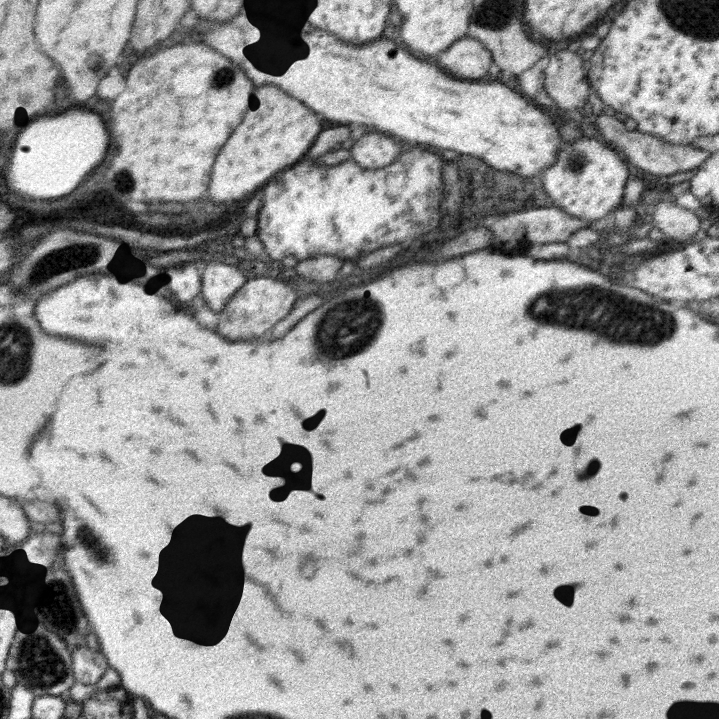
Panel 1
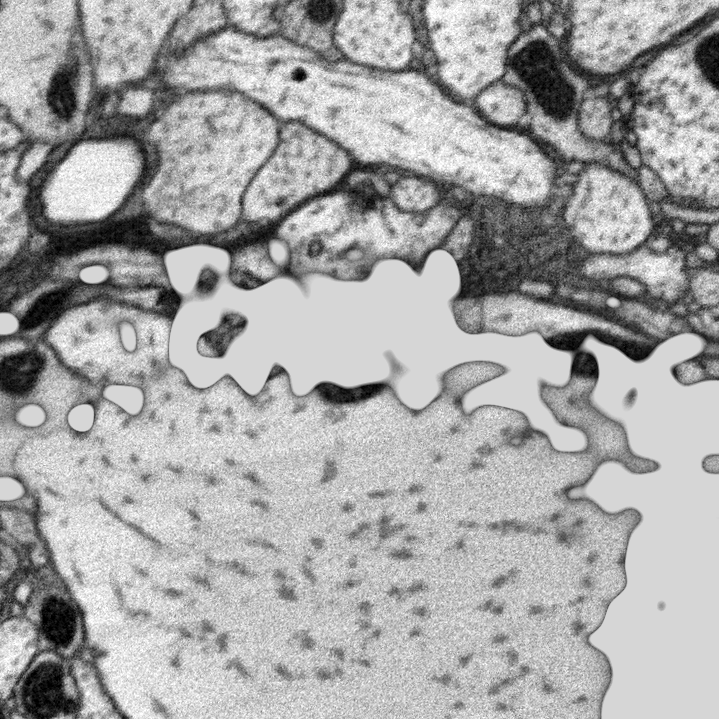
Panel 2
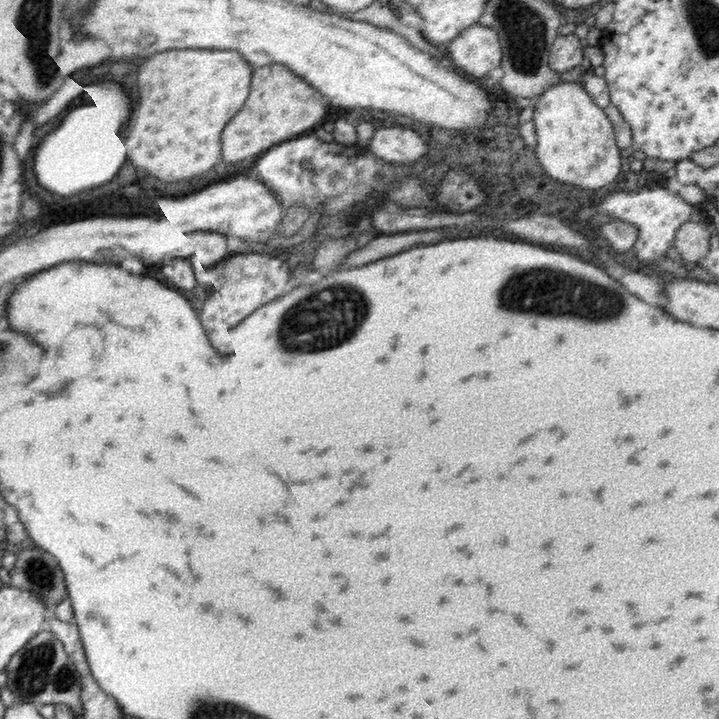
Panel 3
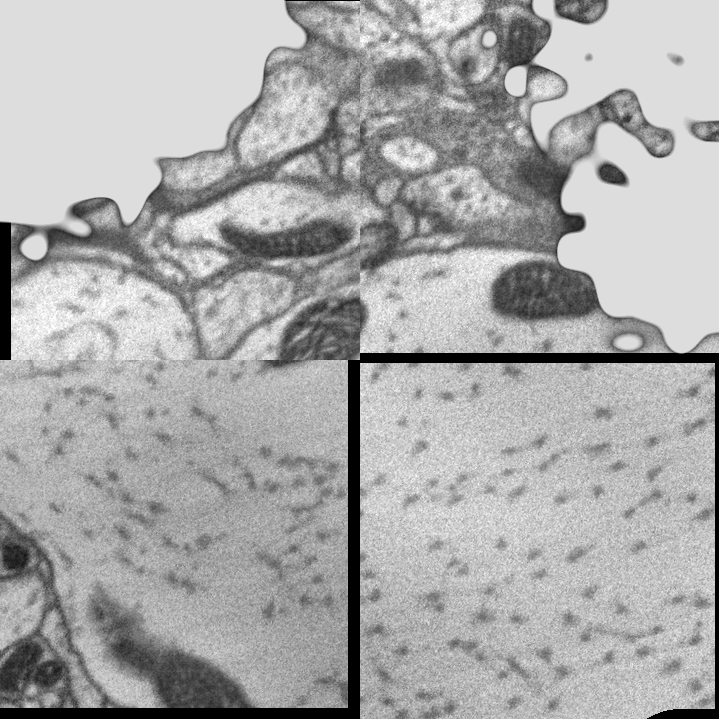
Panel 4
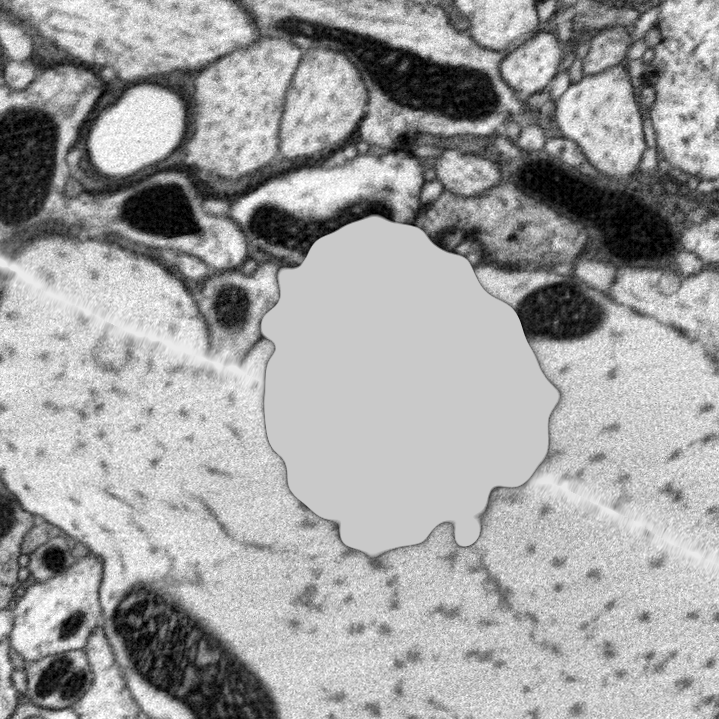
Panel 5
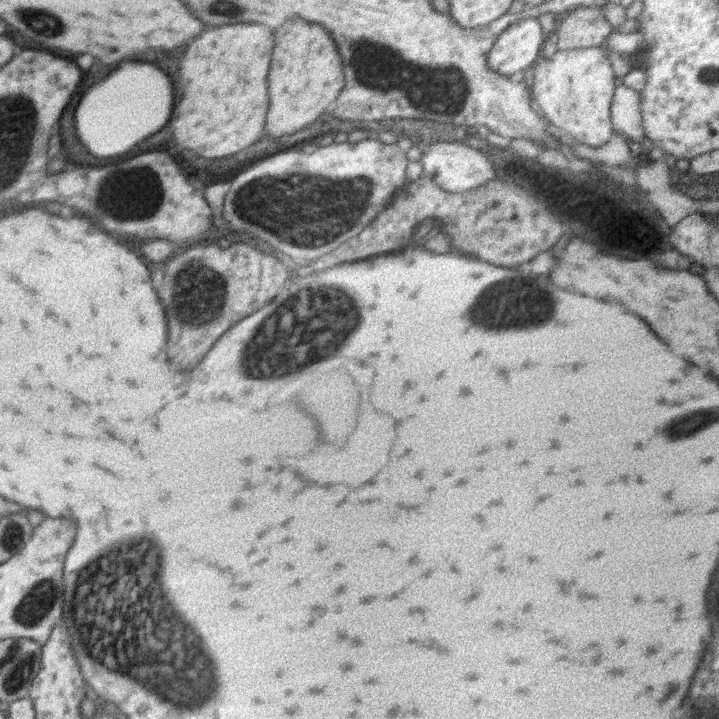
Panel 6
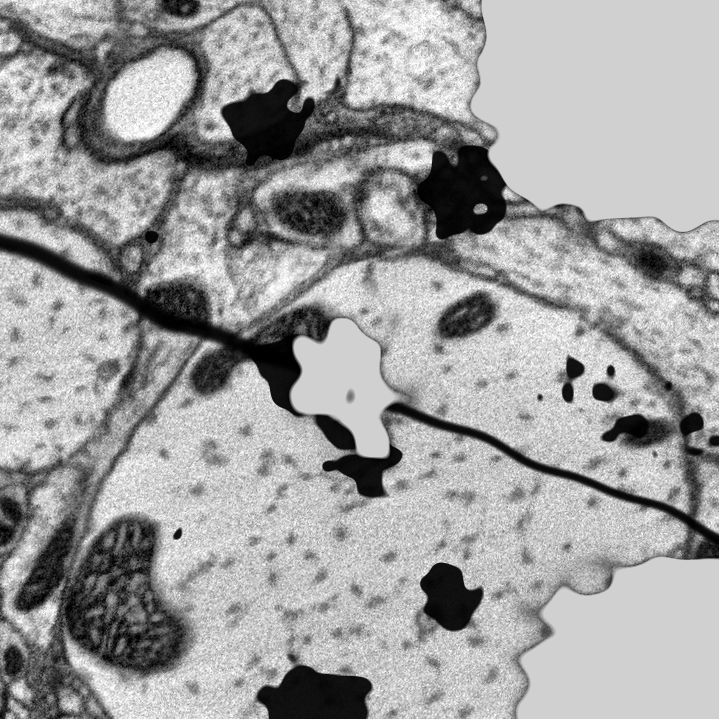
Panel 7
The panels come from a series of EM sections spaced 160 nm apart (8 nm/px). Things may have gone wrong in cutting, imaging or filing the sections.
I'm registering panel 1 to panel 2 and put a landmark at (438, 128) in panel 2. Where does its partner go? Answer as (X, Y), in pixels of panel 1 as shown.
(412, 85)

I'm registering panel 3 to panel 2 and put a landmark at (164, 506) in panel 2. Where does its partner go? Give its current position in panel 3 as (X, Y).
(155, 480)

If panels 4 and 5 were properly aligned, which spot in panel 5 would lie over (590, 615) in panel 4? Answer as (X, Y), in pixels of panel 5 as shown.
(626, 629)

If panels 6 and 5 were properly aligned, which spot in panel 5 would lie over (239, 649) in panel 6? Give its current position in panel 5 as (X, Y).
(278, 664)

